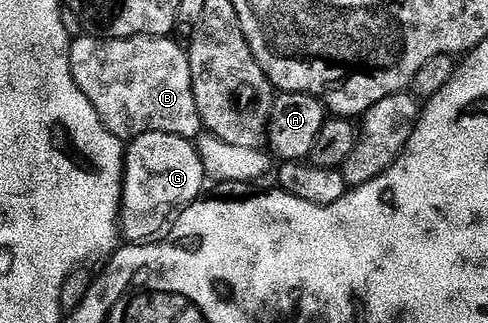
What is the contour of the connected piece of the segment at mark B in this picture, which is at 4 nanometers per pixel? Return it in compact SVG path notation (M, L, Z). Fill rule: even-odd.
M82 34L70 45L70 69L72 70L72 78L76 82L76 86L80 86L80 90L88 98L88 102L92 102L92 106L96 110L96 114L100 114L100 122L104 122L104 126L108 126L108 130L119 140L130 142L135 137L148 134L149 132L163 132L164 134L178 135L182 139L197 141L200 133L203 131L202 119L196 110L196 98L192 90L192 70L190 69L190 58L185 47L182 48L174 41L174 38L165 36L133 36L127 40L104 40L100 36L92 36Z

